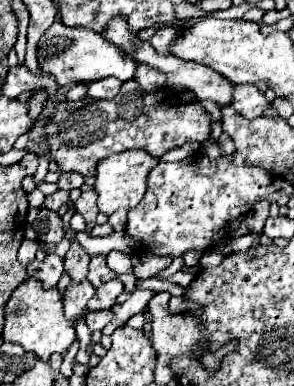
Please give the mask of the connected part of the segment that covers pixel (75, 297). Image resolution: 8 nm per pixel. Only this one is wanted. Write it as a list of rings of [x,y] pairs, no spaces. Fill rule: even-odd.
[[[82,280],[82,282],[70,282],[66,292],[64,292],[64,312],[70,320],[76,320],[82,312],[82,308],[86,308],[88,300],[94,296],[96,288],[88,282],[88,280]]]

